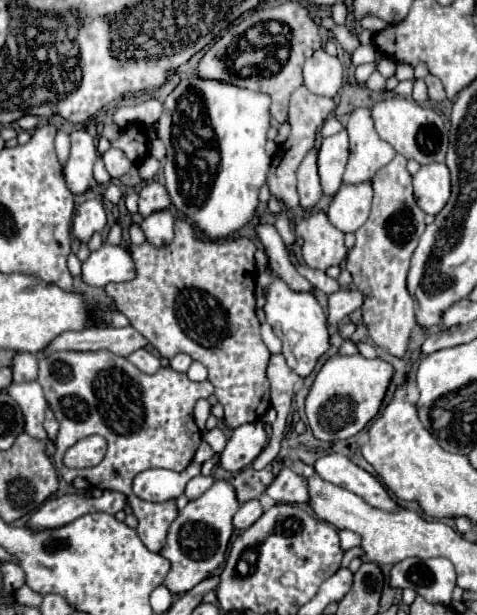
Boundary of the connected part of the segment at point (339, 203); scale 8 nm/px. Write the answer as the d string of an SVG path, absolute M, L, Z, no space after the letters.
M370 183L342 185L334 195L326 215L330 223L342 233L354 233L366 223L370 213L370 201L372 201Z

